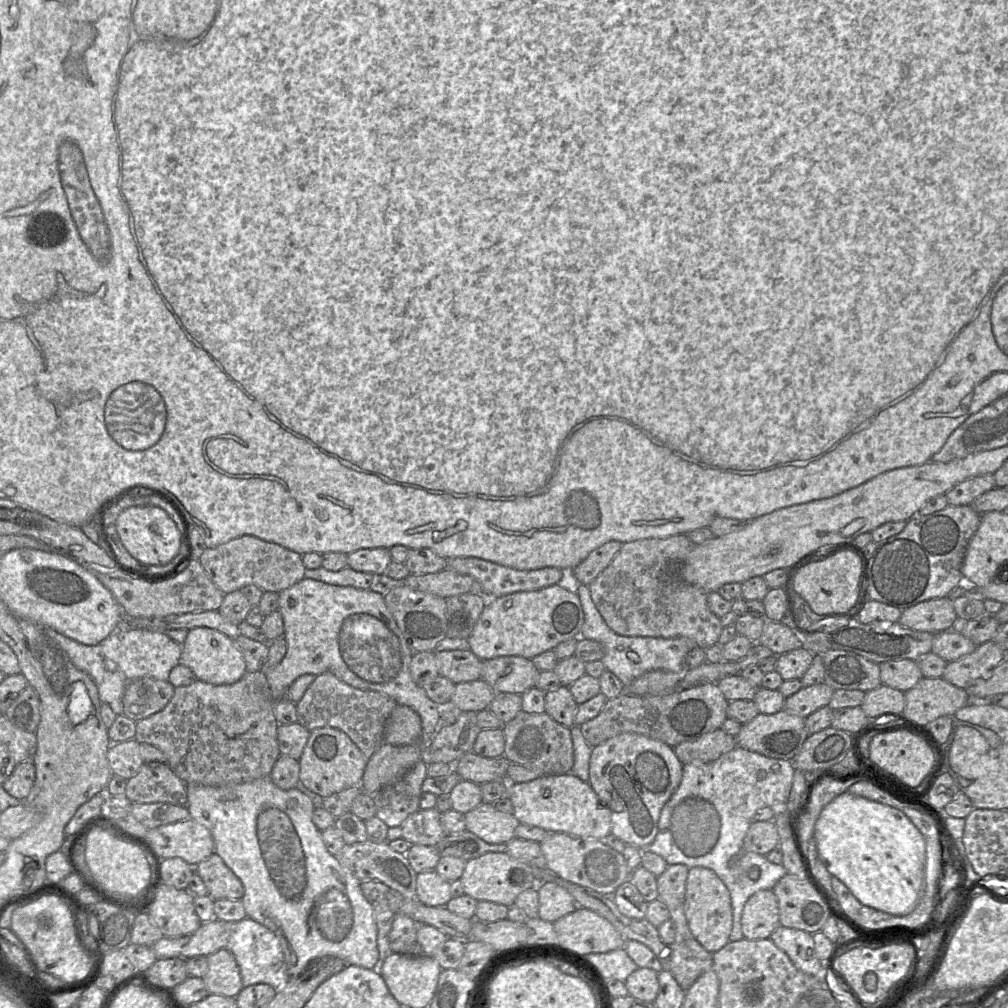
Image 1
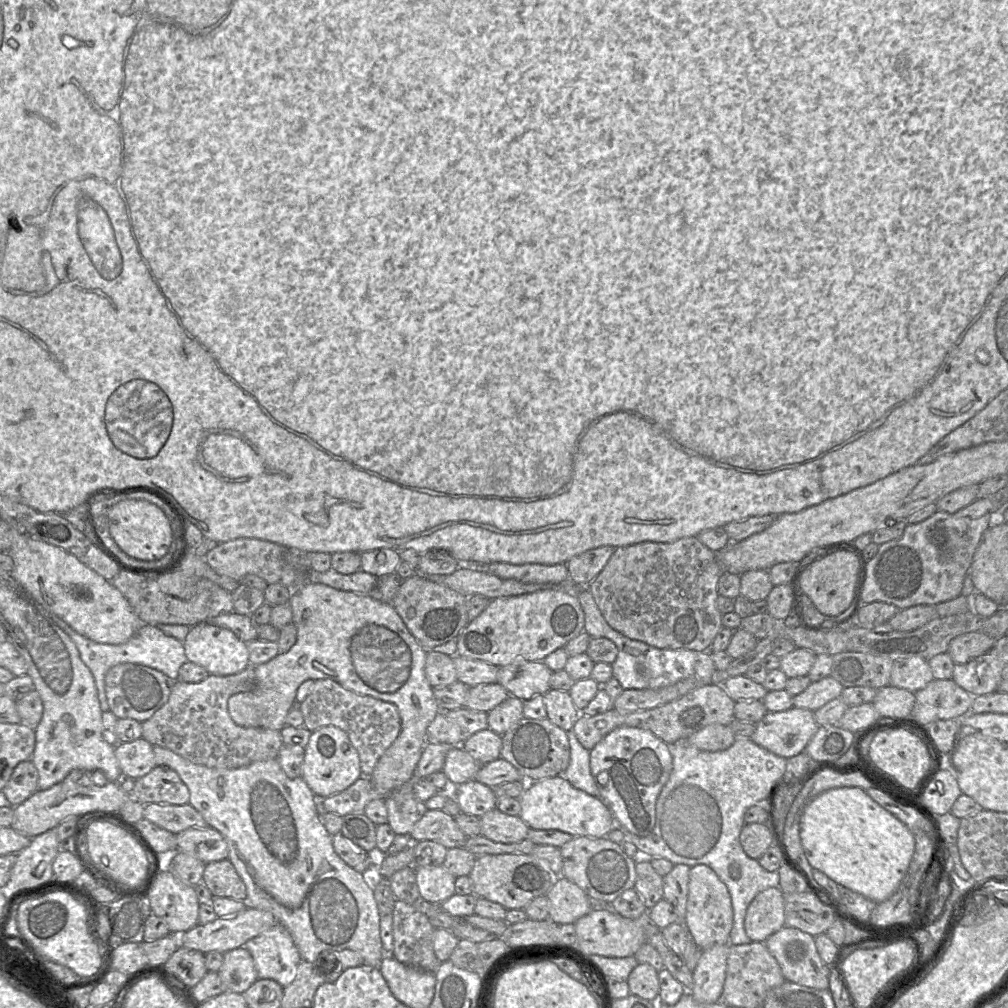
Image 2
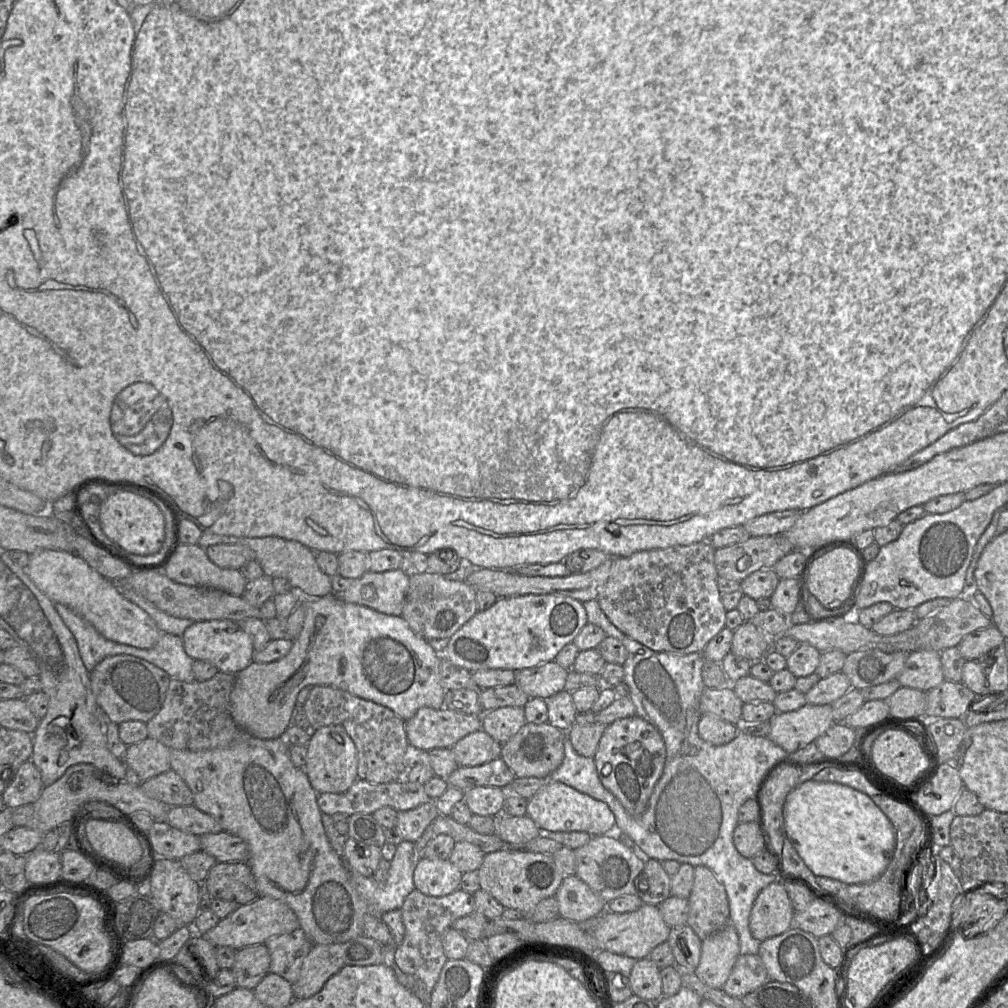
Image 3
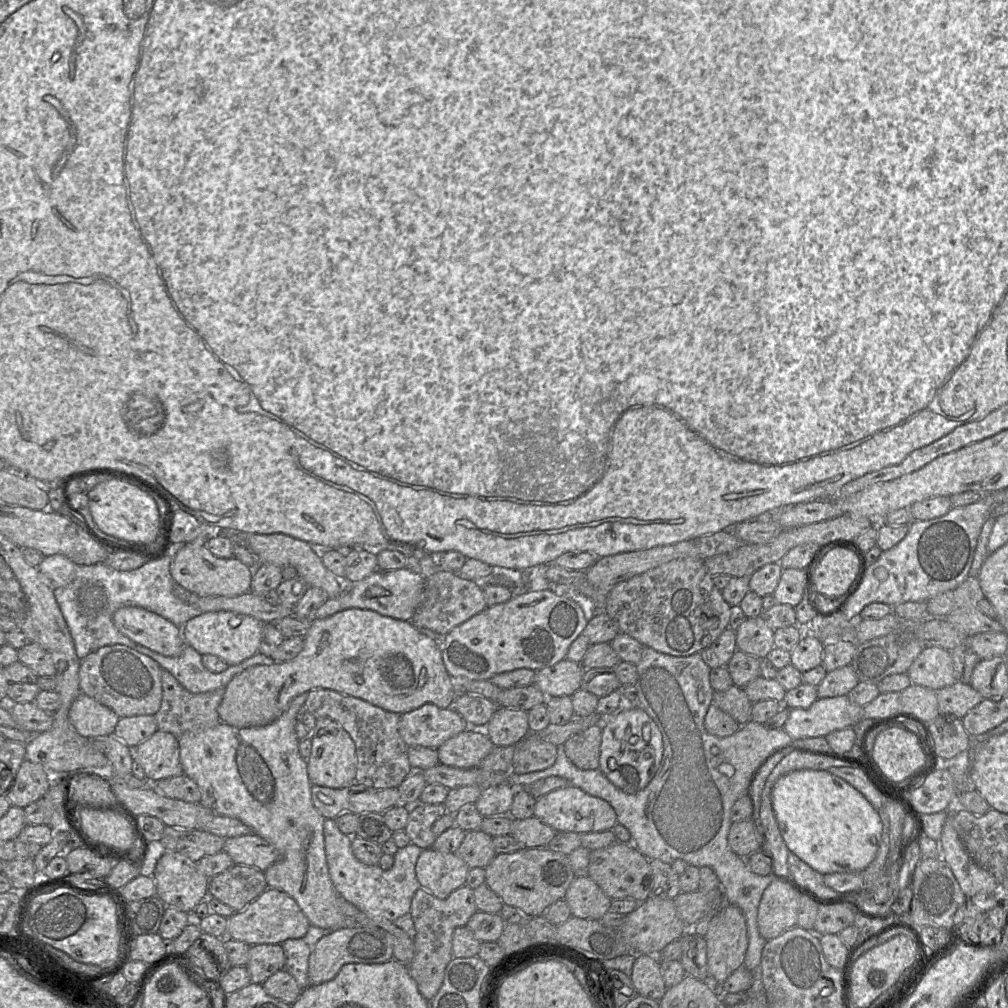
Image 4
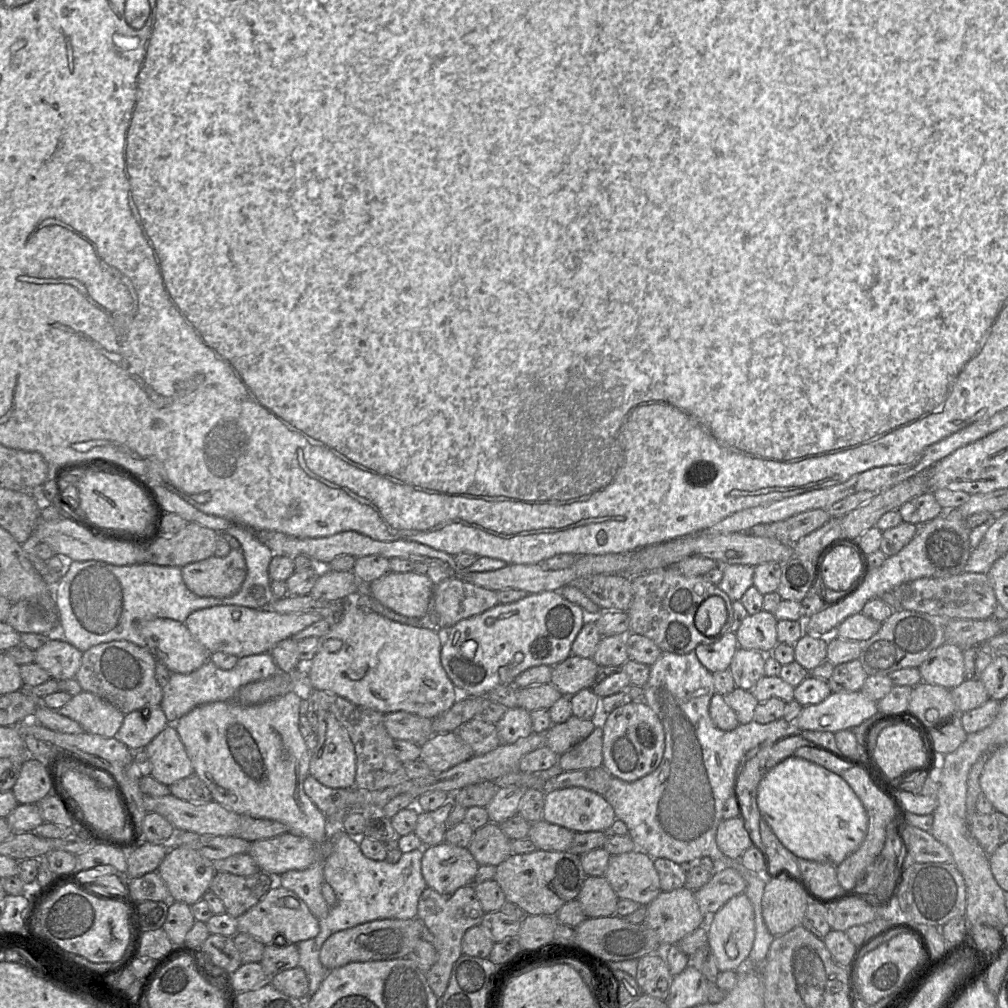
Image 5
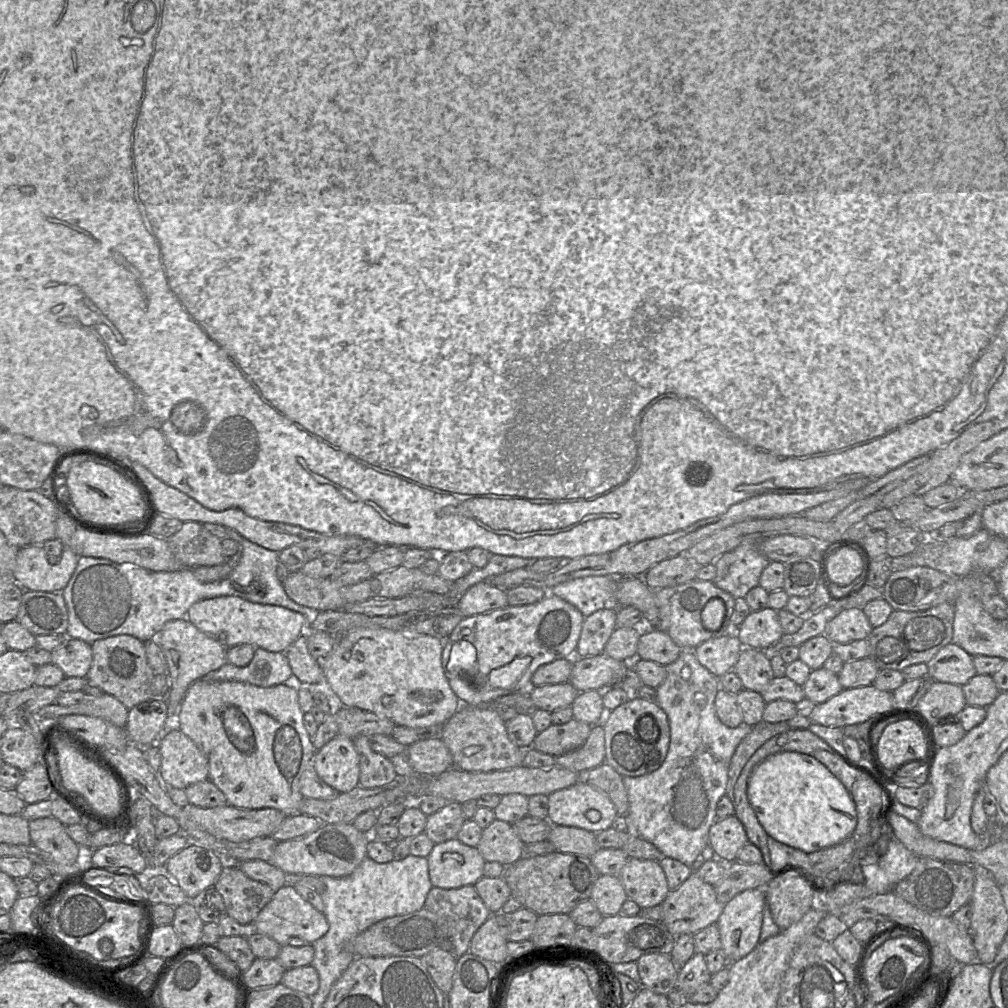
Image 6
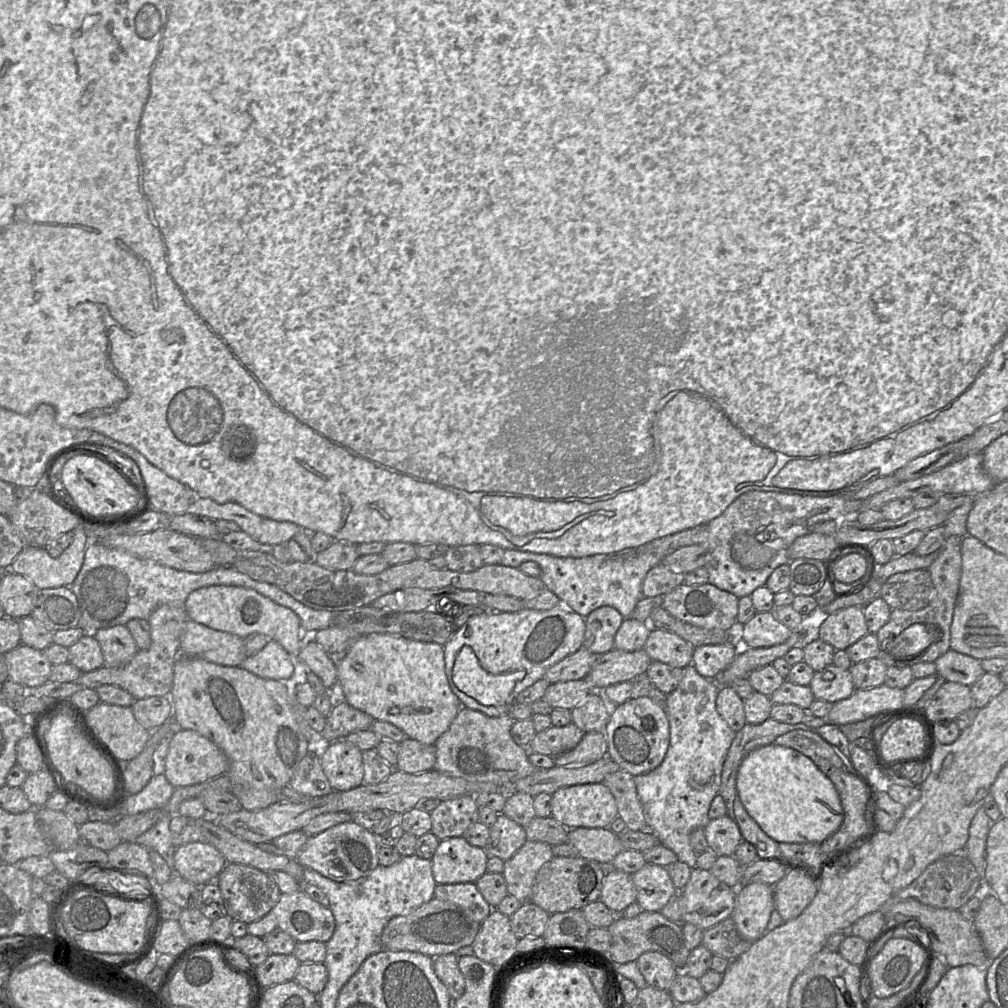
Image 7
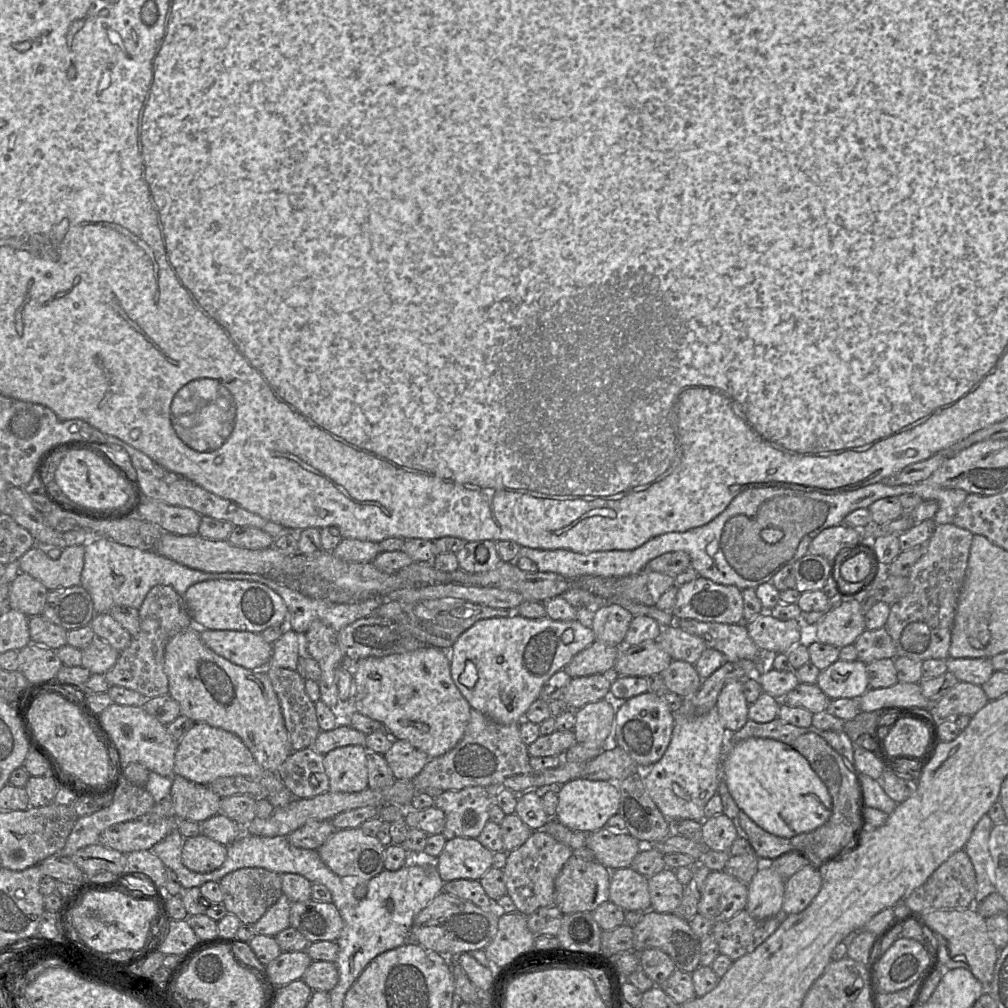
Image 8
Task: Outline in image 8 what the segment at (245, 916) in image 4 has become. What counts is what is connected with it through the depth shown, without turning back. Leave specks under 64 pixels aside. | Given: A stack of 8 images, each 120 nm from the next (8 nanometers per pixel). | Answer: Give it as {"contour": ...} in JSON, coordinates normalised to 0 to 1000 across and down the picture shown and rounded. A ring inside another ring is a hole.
{"contour":[[[308,892],[289,896],[288,920],[298,924],[308,936],[333,934],[339,925],[341,915],[329,895]]]}

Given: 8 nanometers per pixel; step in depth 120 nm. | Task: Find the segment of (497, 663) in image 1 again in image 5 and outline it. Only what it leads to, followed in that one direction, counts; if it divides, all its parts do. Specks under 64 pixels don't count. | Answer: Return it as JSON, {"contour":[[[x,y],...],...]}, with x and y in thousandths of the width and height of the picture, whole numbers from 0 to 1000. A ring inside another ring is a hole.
{"contour":[[[565,650],[548,662],[546,678],[559,691],[565,691],[577,684],[584,683],[593,666],[594,661],[587,653]]]}

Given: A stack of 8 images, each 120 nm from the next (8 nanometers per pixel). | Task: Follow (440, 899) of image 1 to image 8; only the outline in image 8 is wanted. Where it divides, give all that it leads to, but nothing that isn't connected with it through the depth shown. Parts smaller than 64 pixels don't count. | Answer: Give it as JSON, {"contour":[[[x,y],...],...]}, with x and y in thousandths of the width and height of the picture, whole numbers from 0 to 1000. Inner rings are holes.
{"contour":[[[451,830],[442,834],[433,853],[424,854],[432,855],[436,869],[440,876],[454,872],[476,873],[488,860],[489,847],[471,831]]]}

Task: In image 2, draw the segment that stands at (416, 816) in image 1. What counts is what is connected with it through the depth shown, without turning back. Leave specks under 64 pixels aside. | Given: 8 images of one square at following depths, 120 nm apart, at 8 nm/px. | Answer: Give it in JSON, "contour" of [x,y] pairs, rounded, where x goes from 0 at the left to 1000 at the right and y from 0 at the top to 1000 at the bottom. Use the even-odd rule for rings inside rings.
{"contour":[[[425,804],[411,818],[406,829],[409,835],[426,833],[443,842],[459,840],[464,831],[451,813],[438,804]]]}

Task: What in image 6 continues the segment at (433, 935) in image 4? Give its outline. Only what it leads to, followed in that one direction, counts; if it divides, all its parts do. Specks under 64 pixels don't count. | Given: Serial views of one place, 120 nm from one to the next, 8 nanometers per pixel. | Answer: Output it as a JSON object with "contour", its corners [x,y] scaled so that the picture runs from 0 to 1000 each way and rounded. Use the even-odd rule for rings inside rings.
{"contour":[[[469,878],[448,882],[429,880],[423,890],[421,901],[442,915],[445,922],[445,934],[448,938],[446,944],[452,949],[465,943],[466,934],[470,926],[487,908]]]}

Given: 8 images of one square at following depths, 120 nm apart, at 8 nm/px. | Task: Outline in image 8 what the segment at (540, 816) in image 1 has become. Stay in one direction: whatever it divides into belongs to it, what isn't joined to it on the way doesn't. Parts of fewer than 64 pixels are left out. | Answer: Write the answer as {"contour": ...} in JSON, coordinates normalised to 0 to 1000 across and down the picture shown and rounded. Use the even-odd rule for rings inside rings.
{"contour":[[[571,772],[553,781],[554,800],[551,813],[561,820],[580,826],[600,820],[605,811],[613,807],[615,785],[612,777]]]}

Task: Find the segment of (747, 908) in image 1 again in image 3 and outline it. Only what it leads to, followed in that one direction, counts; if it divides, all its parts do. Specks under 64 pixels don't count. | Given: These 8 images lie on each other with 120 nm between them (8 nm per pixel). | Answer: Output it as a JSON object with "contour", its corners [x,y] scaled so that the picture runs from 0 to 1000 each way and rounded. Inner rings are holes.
{"contour":[[[767,875],[748,894],[743,922],[754,935],[772,929],[787,919],[788,902],[779,878]]]}

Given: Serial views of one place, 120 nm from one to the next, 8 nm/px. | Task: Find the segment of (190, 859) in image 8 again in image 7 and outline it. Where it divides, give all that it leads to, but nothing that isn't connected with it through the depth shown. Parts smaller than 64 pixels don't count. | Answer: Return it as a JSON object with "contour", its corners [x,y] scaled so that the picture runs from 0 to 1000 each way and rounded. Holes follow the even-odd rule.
{"contour":[[[189,835],[175,841],[173,857],[185,874],[201,879],[212,874],[224,859],[224,851],[206,835]]]}

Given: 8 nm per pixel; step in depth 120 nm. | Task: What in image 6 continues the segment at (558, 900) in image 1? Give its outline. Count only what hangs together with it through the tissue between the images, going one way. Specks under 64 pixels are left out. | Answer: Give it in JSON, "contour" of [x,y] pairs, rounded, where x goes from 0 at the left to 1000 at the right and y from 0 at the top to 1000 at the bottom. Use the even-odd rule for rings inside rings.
{"contour":[[[595,868],[589,876],[585,893],[598,909],[615,906],[618,896],[623,892],[612,868]]]}

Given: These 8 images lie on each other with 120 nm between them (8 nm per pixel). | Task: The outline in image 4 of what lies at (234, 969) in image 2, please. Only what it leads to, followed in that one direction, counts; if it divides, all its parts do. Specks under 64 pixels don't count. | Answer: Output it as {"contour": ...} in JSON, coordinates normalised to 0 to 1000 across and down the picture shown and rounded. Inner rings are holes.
{"contour":[[[278,937],[249,938],[244,957],[249,974],[260,976],[266,969],[282,961],[283,946]]]}

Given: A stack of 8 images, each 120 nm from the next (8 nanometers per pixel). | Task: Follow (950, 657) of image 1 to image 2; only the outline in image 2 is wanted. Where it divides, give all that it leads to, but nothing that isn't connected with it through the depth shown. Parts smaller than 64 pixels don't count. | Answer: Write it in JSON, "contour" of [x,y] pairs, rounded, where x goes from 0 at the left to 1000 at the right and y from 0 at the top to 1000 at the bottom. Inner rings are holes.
{"contour":[[[973,626],[957,628],[942,637],[939,648],[947,659],[957,659],[979,648],[987,635]]]}

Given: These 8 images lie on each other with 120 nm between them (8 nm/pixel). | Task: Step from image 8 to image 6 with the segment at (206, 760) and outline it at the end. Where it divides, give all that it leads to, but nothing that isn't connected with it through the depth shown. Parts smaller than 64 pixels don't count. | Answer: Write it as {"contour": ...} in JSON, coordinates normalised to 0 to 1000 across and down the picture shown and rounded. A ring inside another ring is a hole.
{"contour":[[[168,721],[155,737],[161,750],[159,767],[166,780],[184,783],[206,773],[206,753],[177,721]]]}

